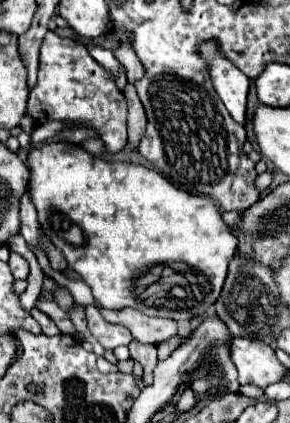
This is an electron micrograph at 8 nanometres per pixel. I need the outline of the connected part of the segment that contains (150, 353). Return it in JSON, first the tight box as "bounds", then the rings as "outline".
{"bounds":[129,340,157,386],"outline":[[[133,340],[129,344],[129,352],[131,352],[131,358],[135,362],[141,362],[143,370],[145,370],[145,376],[143,376],[143,382],[145,386],[153,382],[153,368],[157,366],[157,346],[153,344],[143,344],[143,342],[137,342]]]}

